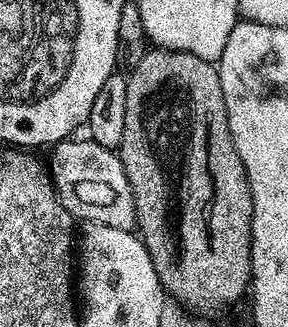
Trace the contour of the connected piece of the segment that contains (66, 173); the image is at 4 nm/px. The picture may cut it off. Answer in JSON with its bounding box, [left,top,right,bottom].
[48,139,138,230]

